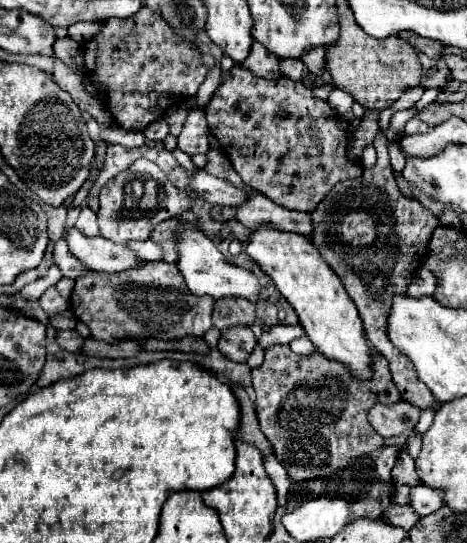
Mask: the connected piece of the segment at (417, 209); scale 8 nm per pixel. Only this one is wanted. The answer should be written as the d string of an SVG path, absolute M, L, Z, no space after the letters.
M420 85L407 89L393 107L381 113L381 135L373 143L377 151L375 167L363 171L359 179L337 183L327 193L327 197L311 211L313 233L309 235L311 243L319 249L327 265L341 277L349 297L357 305L359 317L365 327L365 337L389 361L393 383L397 385L399 393L419 405L419 409L431 407L435 403L435 397L417 379L413 363L393 349L385 333L385 315L389 315L389 301L393 293L405 293L413 273L417 271L417 267L421 267L431 233L439 227L439 219L417 199L409 199L399 191L389 163L387 139L383 135L383 129L387 127L393 113L411 109L421 99L424 91Z

